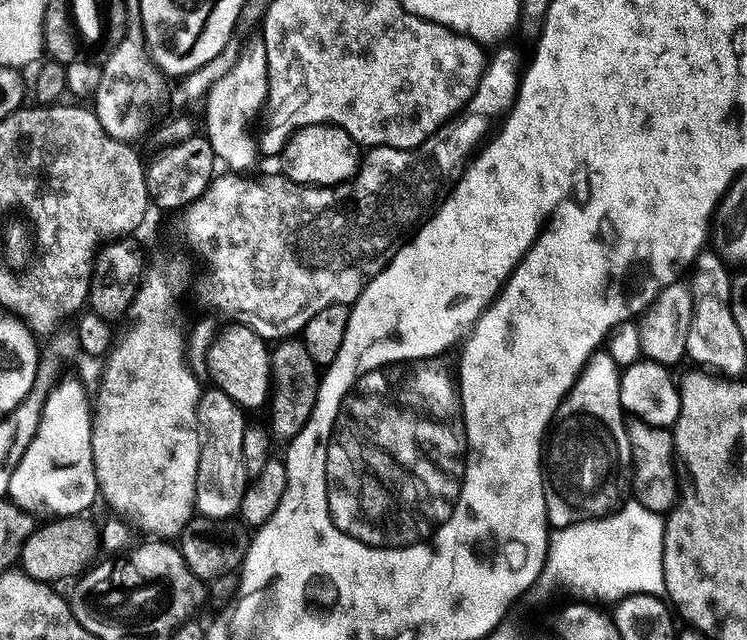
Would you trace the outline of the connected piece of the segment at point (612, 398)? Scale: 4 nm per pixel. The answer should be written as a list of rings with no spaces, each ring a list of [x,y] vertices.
[[[597,350],[582,366],[574,386],[564,396],[564,401],[560,403],[556,413],[552,415],[552,423],[546,433],[546,443],[542,449],[542,467],[546,514],[553,529],[577,524],[582,518],[597,520],[599,516],[609,516],[625,503],[629,495],[632,451],[626,413],[620,404],[621,371],[621,365],[616,364],[606,350]]]

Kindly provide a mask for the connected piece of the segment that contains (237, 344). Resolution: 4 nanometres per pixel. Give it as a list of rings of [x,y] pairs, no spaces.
[[[232,322],[228,329],[219,331],[208,350],[208,376],[244,410],[260,408],[269,403],[273,391],[272,355],[269,341],[259,336],[253,328]]]

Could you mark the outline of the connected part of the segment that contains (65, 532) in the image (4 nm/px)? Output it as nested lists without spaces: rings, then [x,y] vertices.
[[[87,515],[62,516],[51,522],[44,522],[30,534],[20,551],[19,567],[27,576],[45,582],[68,580],[76,576],[102,548],[102,532],[88,521]]]

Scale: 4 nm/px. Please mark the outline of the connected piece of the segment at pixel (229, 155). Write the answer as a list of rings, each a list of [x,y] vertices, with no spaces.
[[[256,38],[256,40],[250,41],[249,44],[245,43],[241,47],[240,56],[232,63],[230,70],[226,70],[226,74],[222,74],[222,78],[218,82],[214,82],[214,86],[210,86],[205,104],[203,105],[203,107],[205,106],[204,124],[202,120],[203,131],[206,133],[210,146],[214,150],[217,161],[225,169],[237,174],[248,174],[253,171],[252,167],[256,164],[256,156],[258,157],[258,140],[254,135],[254,129],[261,119],[267,102],[268,45],[264,43],[263,39]]]

